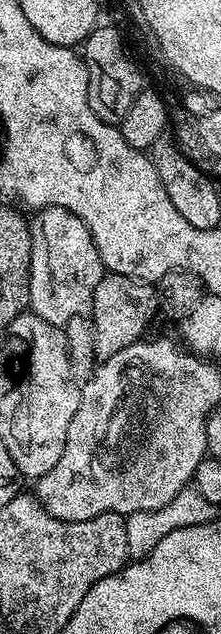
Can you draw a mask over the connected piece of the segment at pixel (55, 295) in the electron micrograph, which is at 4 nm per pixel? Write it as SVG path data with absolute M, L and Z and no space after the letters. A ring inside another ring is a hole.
M48 206L33 215L30 235L29 309L42 320L48 320L48 324L60 327L65 327L68 320L89 315L96 284L100 284L104 267L84 220L63 206Z

